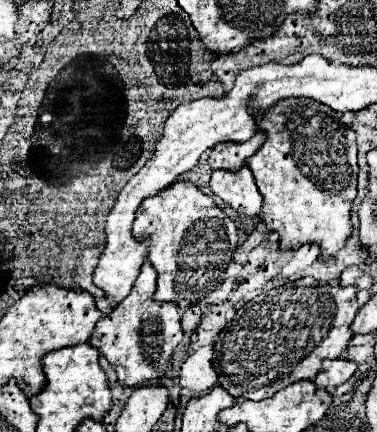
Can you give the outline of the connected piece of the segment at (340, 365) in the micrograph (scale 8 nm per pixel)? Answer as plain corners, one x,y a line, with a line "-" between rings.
324,360
318,376
314,378
314,384
318,388
328,388
328,390
336,388
346,380
350,380
356,368
358,368
356,362
350,362
350,360

